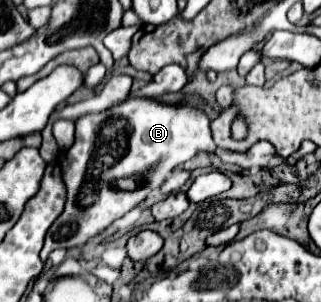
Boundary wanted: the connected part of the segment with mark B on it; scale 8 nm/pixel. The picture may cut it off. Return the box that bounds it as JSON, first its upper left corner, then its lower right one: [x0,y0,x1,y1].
[41,97,299,261]

